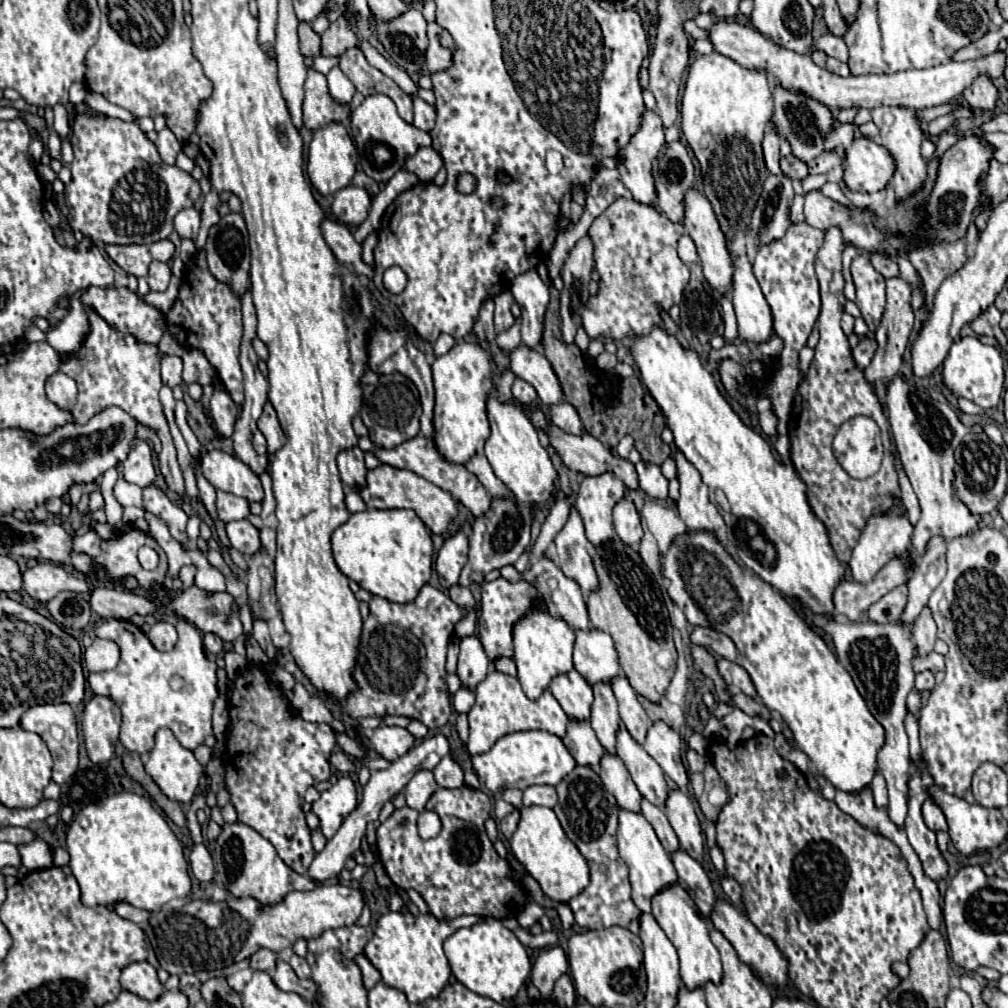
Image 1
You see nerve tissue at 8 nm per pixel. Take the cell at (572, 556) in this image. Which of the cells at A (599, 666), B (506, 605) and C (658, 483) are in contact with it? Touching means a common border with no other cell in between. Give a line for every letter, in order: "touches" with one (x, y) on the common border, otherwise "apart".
A: apart
B: apart
C: apart

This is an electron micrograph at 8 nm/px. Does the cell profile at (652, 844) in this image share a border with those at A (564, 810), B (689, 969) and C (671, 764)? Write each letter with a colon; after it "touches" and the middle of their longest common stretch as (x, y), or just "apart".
A: touches (625, 863)
B: touches (658, 891)
C: apart

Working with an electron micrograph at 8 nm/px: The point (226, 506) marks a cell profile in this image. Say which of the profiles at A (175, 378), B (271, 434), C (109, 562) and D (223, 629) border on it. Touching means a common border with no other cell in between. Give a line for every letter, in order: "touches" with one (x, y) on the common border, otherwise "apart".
A: apart
B: apart
C: apart
D: apart

